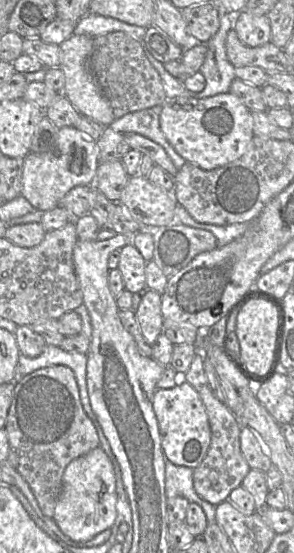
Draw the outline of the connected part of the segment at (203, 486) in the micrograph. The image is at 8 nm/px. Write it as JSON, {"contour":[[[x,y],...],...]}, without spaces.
{"contour":[[[198,352],[195,356],[185,374],[185,378],[186,382],[192,385],[199,393],[205,406],[211,429],[211,442],[207,454],[200,465],[193,469],[193,484],[195,491],[202,499],[217,506],[224,501],[228,501],[232,490],[241,486],[243,479],[251,470],[240,448],[242,424],[211,388],[205,372],[205,359],[201,352]]]}

